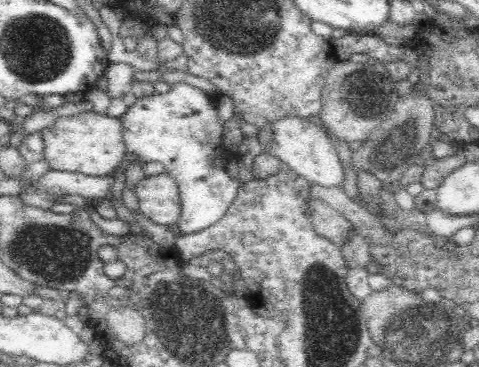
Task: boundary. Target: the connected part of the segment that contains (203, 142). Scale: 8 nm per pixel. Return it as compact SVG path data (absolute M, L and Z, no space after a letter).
M176 82L172 84L168 92L154 93L147 98L137 99L135 104L129 107L119 119L123 125L122 135L126 146L126 157L114 170L114 173L123 172L129 160L138 160L143 164L148 162L164 164L165 172L176 180L178 186L181 207L178 225L183 235L201 232L221 220L237 196L241 185L229 175L225 167L231 156L223 146L221 139L224 125L219 118L217 107L214 106L218 97L217 94L207 94L186 82Z

